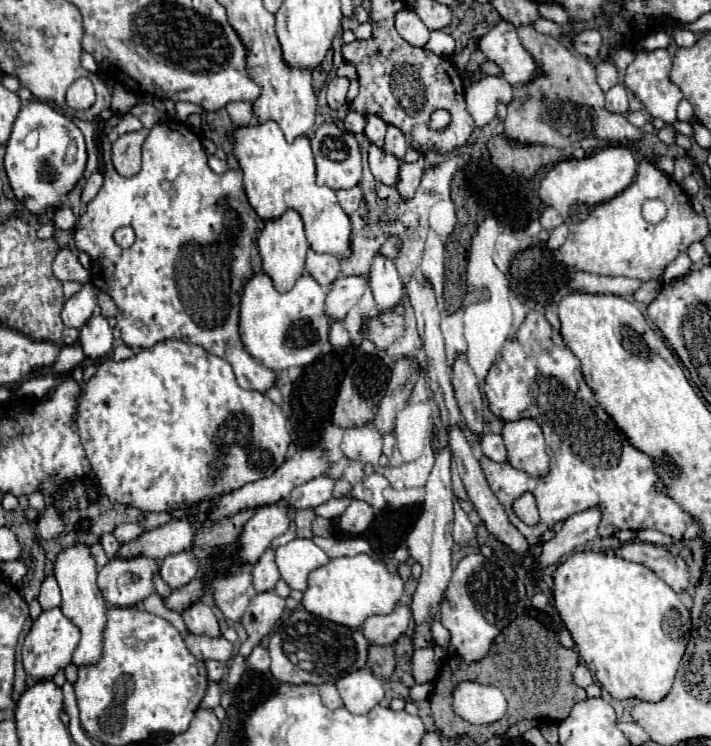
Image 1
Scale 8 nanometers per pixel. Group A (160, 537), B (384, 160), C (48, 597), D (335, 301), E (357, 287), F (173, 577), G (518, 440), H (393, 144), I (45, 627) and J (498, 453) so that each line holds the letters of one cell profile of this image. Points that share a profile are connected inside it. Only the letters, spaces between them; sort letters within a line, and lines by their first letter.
A
B
C
D E
F
G
H
I
J

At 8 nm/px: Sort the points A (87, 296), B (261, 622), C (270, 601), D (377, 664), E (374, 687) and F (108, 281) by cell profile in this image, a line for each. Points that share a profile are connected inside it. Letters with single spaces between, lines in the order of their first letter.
A
B C
D
E
F

